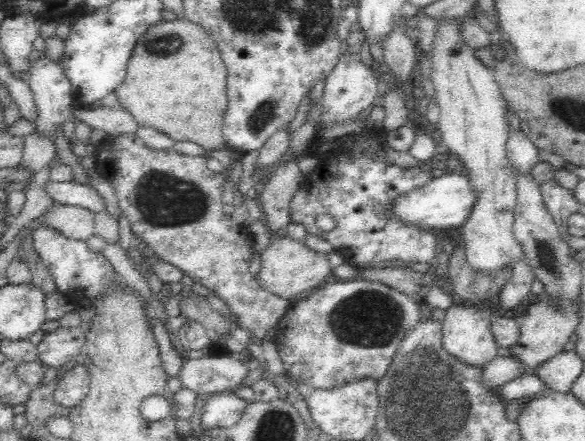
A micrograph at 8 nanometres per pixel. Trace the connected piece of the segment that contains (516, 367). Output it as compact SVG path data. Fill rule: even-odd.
M495 356L481 369L479 382L483 386L487 386L487 388L497 389L500 385L524 375L525 368L523 368L523 364L519 360L515 360L513 356Z

